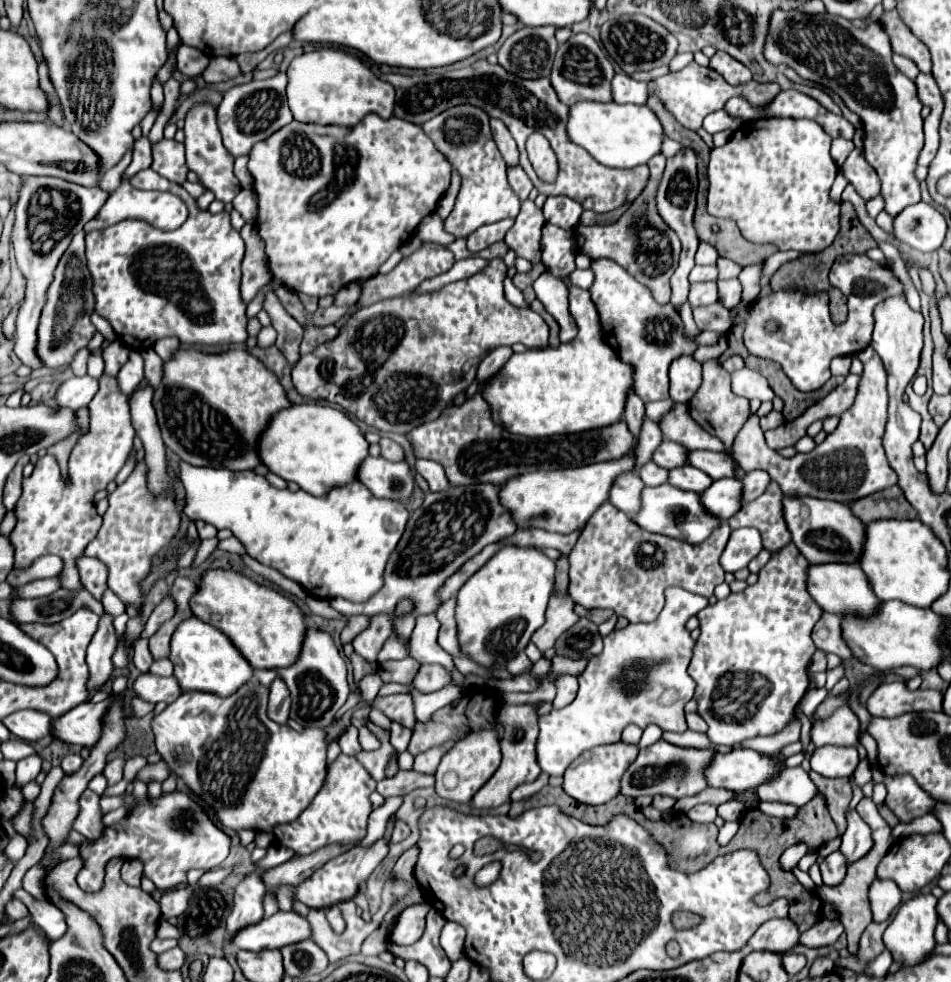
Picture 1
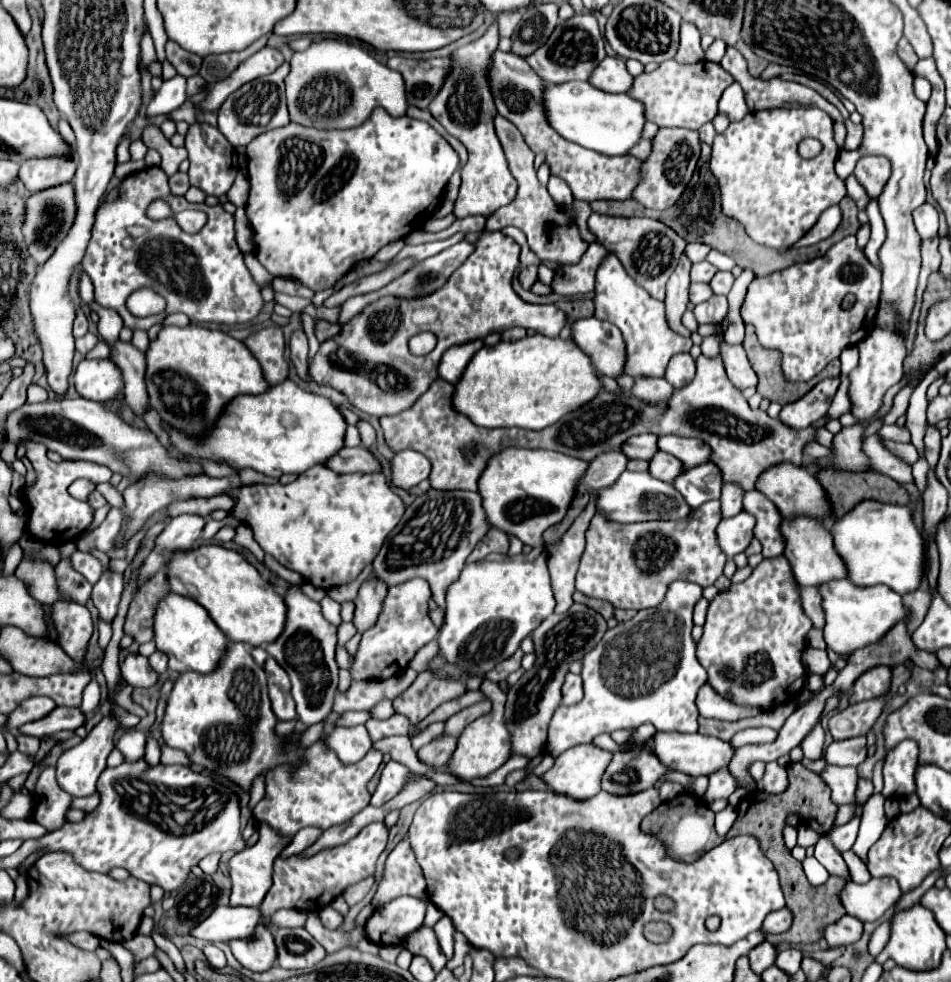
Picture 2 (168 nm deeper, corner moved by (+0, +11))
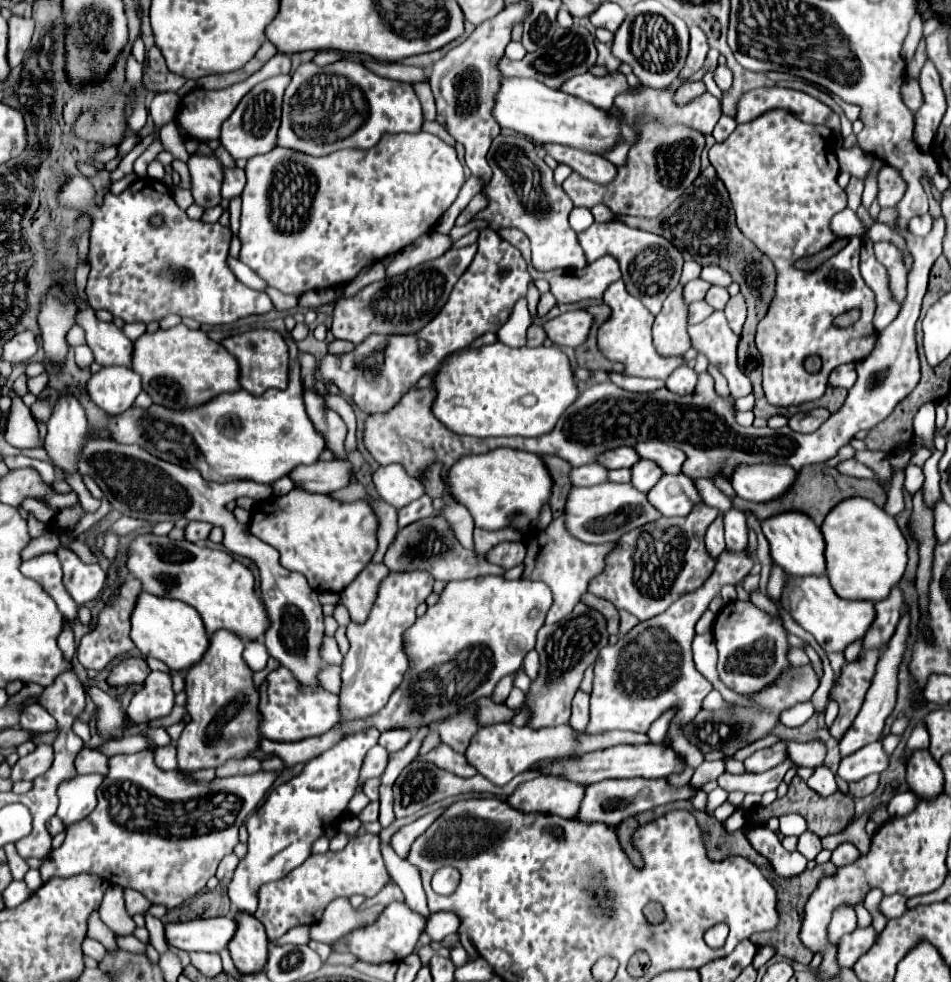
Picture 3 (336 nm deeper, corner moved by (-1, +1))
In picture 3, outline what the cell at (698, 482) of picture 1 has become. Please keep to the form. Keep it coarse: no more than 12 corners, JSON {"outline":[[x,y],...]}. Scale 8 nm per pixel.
{"outline":[[653,461],[631,467],[631,485],[647,493],[661,469]]}

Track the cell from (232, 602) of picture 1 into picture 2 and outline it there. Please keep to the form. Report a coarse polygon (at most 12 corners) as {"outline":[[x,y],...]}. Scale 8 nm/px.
{"outline":[[236,551],[168,557],[168,585],[230,643],[264,647],[286,603]]}

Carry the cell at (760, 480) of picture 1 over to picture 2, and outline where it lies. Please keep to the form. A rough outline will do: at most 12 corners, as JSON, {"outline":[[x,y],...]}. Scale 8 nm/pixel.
{"outline":[[736,483],[722,487],[722,513],[742,511],[744,489]]}

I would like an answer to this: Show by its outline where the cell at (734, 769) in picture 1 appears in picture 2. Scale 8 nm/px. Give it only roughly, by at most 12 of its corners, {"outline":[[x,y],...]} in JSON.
{"outline":[[658,733],[646,743],[686,775],[728,767],[734,747],[708,735]]}

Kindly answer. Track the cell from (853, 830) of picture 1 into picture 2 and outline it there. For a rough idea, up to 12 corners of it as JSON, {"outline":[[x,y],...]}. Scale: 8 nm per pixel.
{"outline":[[828,765],[822,779],[836,805],[856,805],[856,767]]}

